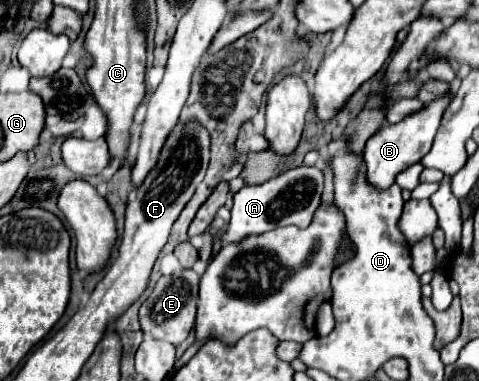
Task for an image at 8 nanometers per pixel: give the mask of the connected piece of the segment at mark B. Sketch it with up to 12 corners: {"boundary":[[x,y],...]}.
{"boundary":[[453,92],[365,144],[367,178],[389,188],[429,152]]}

